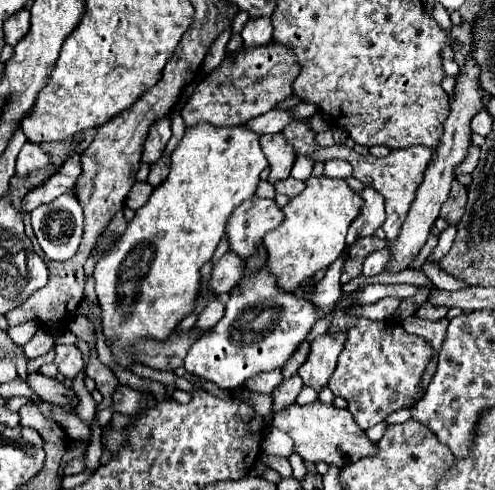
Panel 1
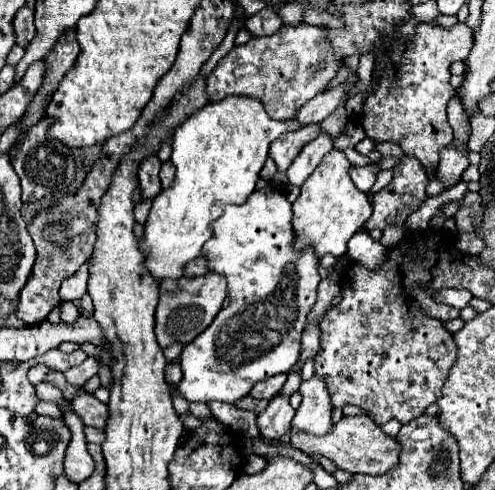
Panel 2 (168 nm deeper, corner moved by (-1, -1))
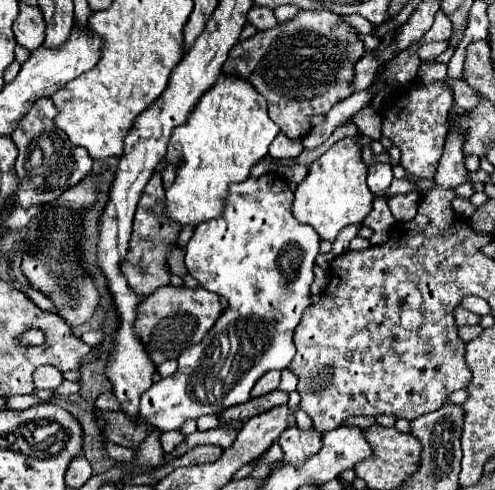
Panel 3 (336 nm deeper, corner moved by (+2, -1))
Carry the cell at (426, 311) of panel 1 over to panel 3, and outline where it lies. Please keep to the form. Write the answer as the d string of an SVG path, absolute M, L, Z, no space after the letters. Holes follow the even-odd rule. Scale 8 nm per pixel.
M457 306L455 308L455 322L457 326L463 326L463 324L479 324L479 316L477 314L471 314L469 310Z

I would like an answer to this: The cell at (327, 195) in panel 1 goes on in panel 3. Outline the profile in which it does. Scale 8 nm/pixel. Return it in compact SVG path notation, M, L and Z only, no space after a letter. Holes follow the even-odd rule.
M343 138L335 142L321 158L317 158L307 178L295 190L293 216L299 222L313 226L321 240L333 242L341 228L349 224L359 224L373 208L373 194L367 188L367 166L361 160L361 150L357 146L357 138Z

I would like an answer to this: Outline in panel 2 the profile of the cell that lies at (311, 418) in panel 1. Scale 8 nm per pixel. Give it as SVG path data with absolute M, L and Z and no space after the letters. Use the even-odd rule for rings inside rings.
M344 416L326 436L310 436L290 430L288 438L298 450L308 454L322 454L330 458L340 470L346 470L350 474L388 474L388 470L392 470L392 466L396 466L400 458L400 442L396 442L394 436L384 434L370 416Z

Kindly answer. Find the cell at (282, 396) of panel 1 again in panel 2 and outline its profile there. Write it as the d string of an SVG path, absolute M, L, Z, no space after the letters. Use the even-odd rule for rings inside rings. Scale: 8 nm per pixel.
M288 396L272 398L268 408L257 415L256 424L260 434L269 439L281 439L290 430L294 412L296 410L290 406Z

